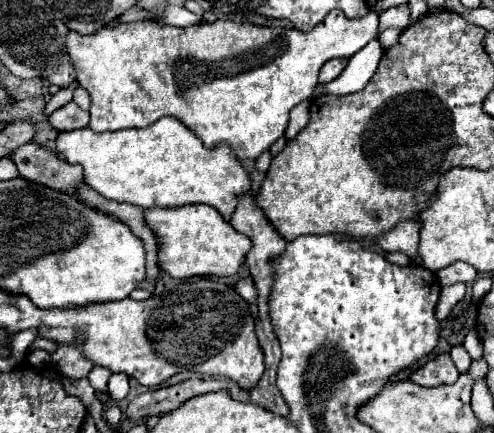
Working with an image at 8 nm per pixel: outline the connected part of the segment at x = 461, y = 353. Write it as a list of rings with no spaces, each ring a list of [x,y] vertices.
[[[464,344],[452,346],[452,348],[450,348],[450,356],[452,356],[452,360],[454,360],[454,364],[456,364],[456,368],[458,368],[460,372],[466,372],[466,370],[468,370],[468,364],[470,364],[472,358],[468,356]]]

